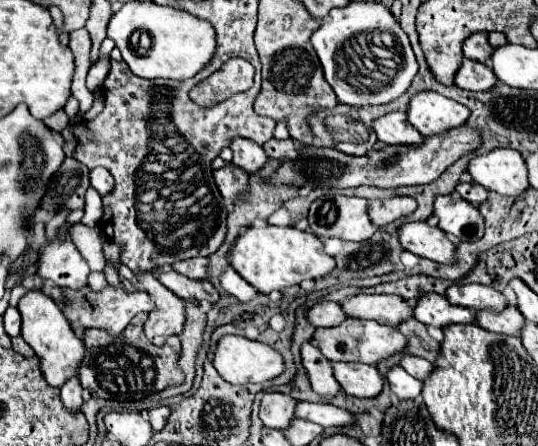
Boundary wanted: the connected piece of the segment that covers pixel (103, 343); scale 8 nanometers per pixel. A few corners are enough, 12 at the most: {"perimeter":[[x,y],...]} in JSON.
{"perimeter":[[137,314],[119,336],[85,330],[81,386],[135,402],[183,384],[179,338],[163,348]]}

